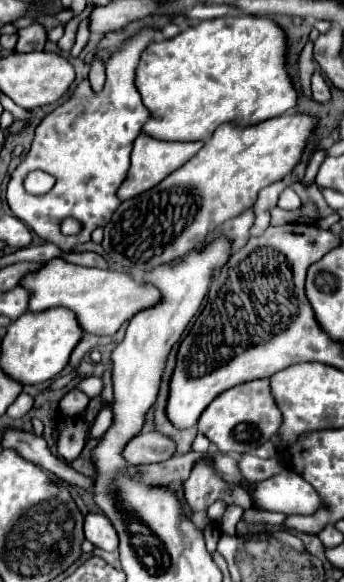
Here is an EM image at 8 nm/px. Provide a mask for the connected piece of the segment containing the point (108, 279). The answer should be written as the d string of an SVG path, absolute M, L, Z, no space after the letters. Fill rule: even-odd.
M54 257L46 261L40 269L24 275L20 287L26 287L26 291L30 291L30 313L42 313L54 307L70 309L76 315L76 321L84 329L84 333L92 335L114 335L124 321L128 321L140 309L156 305L160 297L152 285L138 283L126 273L80 267L74 263L66 263L60 257Z

